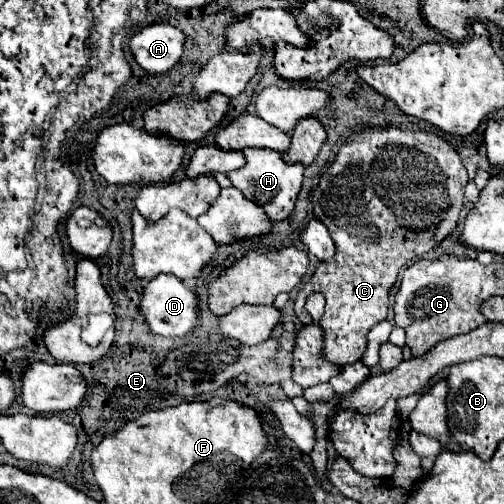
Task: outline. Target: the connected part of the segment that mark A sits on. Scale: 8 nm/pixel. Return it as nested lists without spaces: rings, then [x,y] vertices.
[[[151,24],[129,40],[135,60],[147,72],[169,72],[181,62],[185,50],[185,34],[171,24]]]

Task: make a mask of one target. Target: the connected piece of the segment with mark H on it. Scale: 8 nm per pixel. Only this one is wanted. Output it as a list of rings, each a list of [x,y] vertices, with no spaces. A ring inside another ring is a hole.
[[[245,148],[243,154],[247,158],[245,168],[235,170],[235,172],[229,172],[227,178],[231,180],[231,184],[237,190],[241,190],[245,194],[245,198],[249,198],[255,204],[259,204],[273,222],[287,220],[293,214],[297,196],[301,192],[305,166],[303,164],[289,166],[289,164],[285,164],[285,160],[281,160],[281,154],[279,152],[269,150],[269,148]]]

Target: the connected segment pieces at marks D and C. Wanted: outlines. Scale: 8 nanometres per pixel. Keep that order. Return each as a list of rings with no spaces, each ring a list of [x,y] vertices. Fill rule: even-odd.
[[[161,274],[155,280],[151,280],[143,288],[143,300],[139,304],[143,316],[149,322],[149,328],[153,334],[165,336],[165,338],[181,338],[187,334],[193,334],[195,328],[201,326],[201,316],[199,316],[199,298],[193,290],[189,290],[177,276],[173,274]]]
[[[395,126],[365,128],[353,132],[345,140],[337,152],[337,160],[327,172],[321,174],[319,186],[313,190],[311,198],[317,220],[329,228],[337,244],[337,256],[333,262],[321,262],[295,300],[297,318],[301,324],[311,324],[311,316],[305,310],[305,300],[313,292],[321,292],[325,296],[321,328],[325,330],[325,356],[331,362],[345,366],[357,362],[365,354],[369,330],[387,318],[389,290],[395,284],[399,268],[409,260],[435,250],[457,228],[467,182],[469,176],[457,150],[433,132],[409,132]]]

